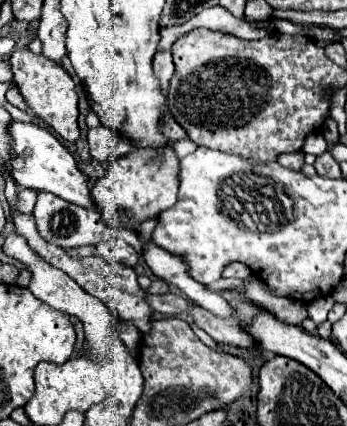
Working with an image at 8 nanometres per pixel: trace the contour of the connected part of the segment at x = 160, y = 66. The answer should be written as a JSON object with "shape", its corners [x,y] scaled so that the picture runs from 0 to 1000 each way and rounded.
{"shape":[[[490,117],[478,122],[450,122],[444,131],[444,178],[461,188],[461,207],[478,221],[484,216],[484,188],[501,174],[501,146],[490,131]]]}

